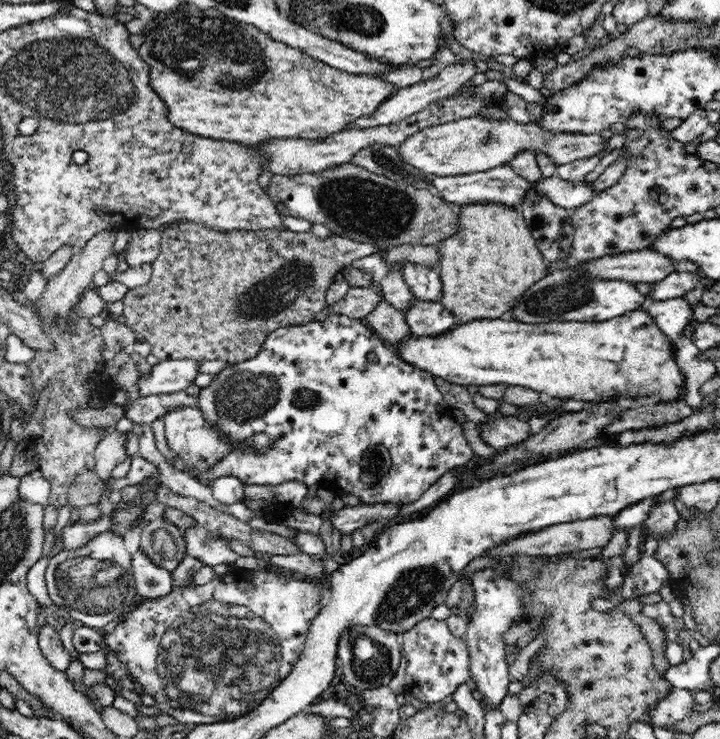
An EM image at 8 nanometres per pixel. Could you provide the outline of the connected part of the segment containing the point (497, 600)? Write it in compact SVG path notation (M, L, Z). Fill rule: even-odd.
M491 568L480 569L471 578L476 595L476 611L472 615L462 615L468 622L465 640L470 650L471 678L476 682L477 689L482 693L482 705L486 715L498 710L504 696L508 694L510 672L504 653L504 633L520 618L521 587L512 581L505 581Z

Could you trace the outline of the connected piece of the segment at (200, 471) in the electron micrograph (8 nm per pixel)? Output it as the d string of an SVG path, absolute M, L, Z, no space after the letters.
M184 406L184 409L172 410L163 417L168 446L176 452L175 456L181 460L182 466L188 468L188 475L194 479L203 476L204 473L211 469L211 466L218 464L224 457L230 456L232 452L264 454L268 449L274 448L274 440L270 440L270 444L266 447L256 448L252 437L232 443L231 439L228 439L214 423L208 424L206 416L198 407L192 409Z

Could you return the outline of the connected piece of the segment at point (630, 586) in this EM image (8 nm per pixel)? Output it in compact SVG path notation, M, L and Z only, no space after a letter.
M641 556L640 560L634 563L626 572L623 578L622 590L618 594L612 594L613 596L619 595L624 600L638 598L643 594L650 594L657 592L660 588L664 588L666 585L670 585L672 580L670 578L670 571L664 567L662 562L656 560L653 557L643 557Z

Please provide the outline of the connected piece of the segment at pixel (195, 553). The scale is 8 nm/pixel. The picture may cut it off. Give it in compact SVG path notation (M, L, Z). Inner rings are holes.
M196 525L192 528L182 529L183 541L187 547L187 557L204 561L205 565L218 566L218 564L234 563L238 555L234 553L228 541L215 538L203 526Z

